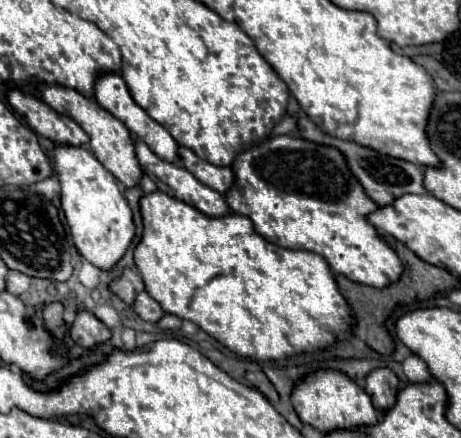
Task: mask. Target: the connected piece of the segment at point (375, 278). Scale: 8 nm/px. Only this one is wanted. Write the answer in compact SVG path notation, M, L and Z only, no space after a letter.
M273 136L265 142L241 152L233 162L235 184L225 194L229 208L235 214L247 216L255 230L269 242L289 248L289 250L309 250L323 256L329 266L347 276L349 280L373 288L385 288L397 284L403 274L403 262L397 252L383 240L373 224L367 222L367 216L379 206L367 196L355 174L349 170L341 150L325 144L315 144L299 136Z

